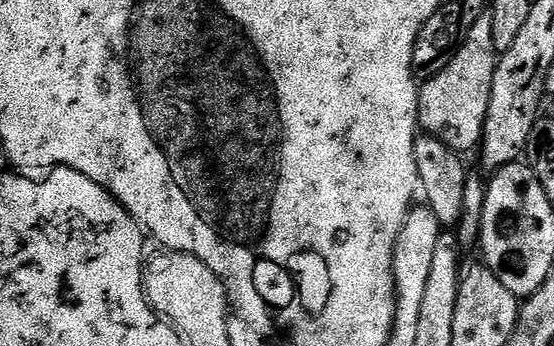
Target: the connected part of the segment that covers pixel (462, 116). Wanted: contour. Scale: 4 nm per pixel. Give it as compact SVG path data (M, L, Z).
M478 18L466 29L464 39L456 51L443 63L437 72L429 77L427 84L423 83L418 89L418 127L425 135L440 138L444 146L453 152L467 154L482 143L484 118L488 114L488 102L492 94L492 78L496 67L496 53L492 42L492 26L489 19Z

